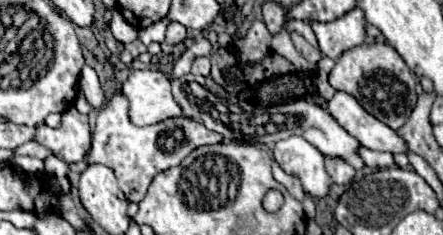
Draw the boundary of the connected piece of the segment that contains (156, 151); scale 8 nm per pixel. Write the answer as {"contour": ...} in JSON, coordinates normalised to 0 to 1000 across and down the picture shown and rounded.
{"contour":[[[262,396],[221,472],[217,540],[208,566],[208,626],[199,643],[199,702],[226,694],[248,711],[284,847],[298,864],[316,864],[330,830],[339,770],[361,728],[406,702],[411,677],[424,668],[442,626],[488,617],[488,609],[501,609],[501,583],[492,566],[470,557],[460,532],[424,498],[388,498],[388,506],[361,515],[357,532],[307,540],[298,532],[298,515],[289,515],[289,430],[280,430],[275,396]]]}

